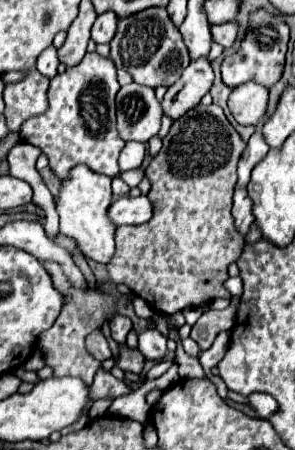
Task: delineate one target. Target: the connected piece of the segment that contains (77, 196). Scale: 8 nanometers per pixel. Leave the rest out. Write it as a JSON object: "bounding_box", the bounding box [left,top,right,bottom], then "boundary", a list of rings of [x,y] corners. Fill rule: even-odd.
{"bounding_box":[56,166,116,264],"boundary":[[[76,166],[68,182],[62,182],[60,198],[56,200],[56,210],[60,216],[60,234],[72,238],[80,252],[100,264],[108,264],[114,256],[114,232],[116,224],[108,218],[108,208],[112,204],[110,178],[104,174],[92,174],[88,166]]]}

